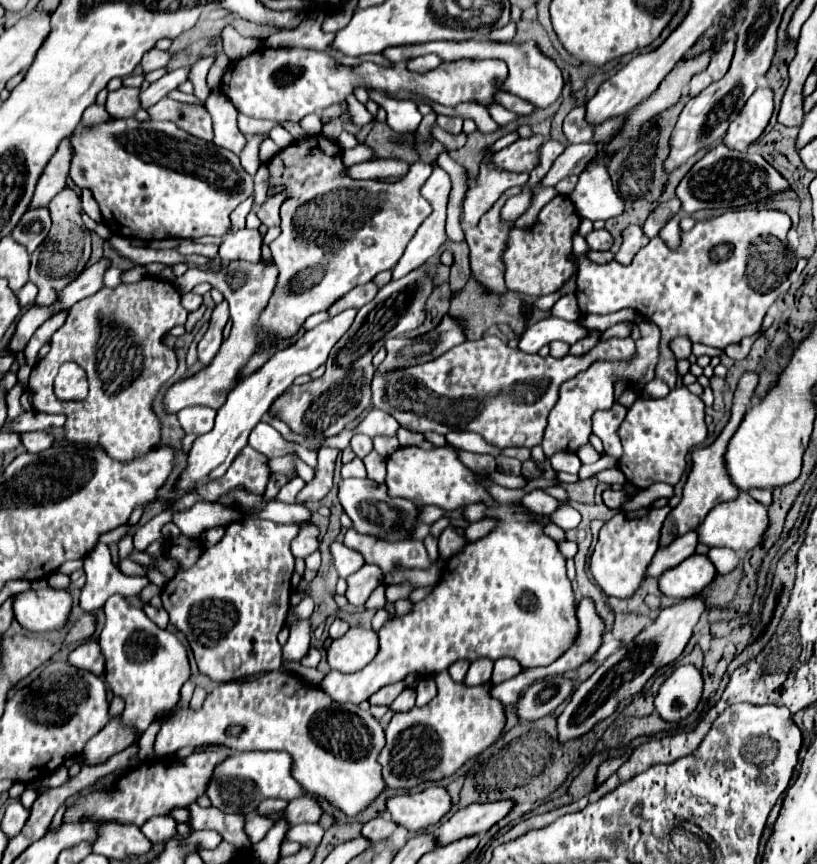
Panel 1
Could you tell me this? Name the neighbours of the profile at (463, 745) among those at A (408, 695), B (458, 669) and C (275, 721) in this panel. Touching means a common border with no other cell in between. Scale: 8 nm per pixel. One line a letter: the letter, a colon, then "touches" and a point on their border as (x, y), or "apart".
A: touches (406, 711)
B: touches (451, 677)
C: touches (379, 760)

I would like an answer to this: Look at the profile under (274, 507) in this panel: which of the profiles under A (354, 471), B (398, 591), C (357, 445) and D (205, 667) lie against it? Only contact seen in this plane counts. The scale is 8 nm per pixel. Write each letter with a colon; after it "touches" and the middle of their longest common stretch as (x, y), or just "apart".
A: apart
B: apart
C: apart
D: touches (277, 521)

